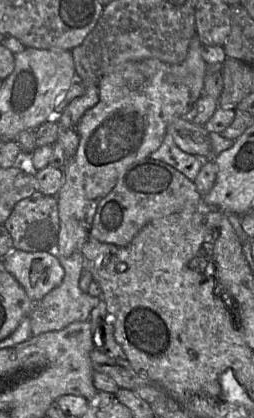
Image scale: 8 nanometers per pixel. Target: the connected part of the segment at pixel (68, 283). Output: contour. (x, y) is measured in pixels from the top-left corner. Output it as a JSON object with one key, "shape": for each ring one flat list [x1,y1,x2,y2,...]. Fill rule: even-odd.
{"shape":[[79,251,68,257,57,257,64,268,64,278,58,287,54,288,40,301,35,302,28,315,32,335,59,331,72,323,88,320,92,309,96,307,101,300,96,296,91,296,83,292,79,286,79,279,85,267,85,261,89,260,86,260]]}

